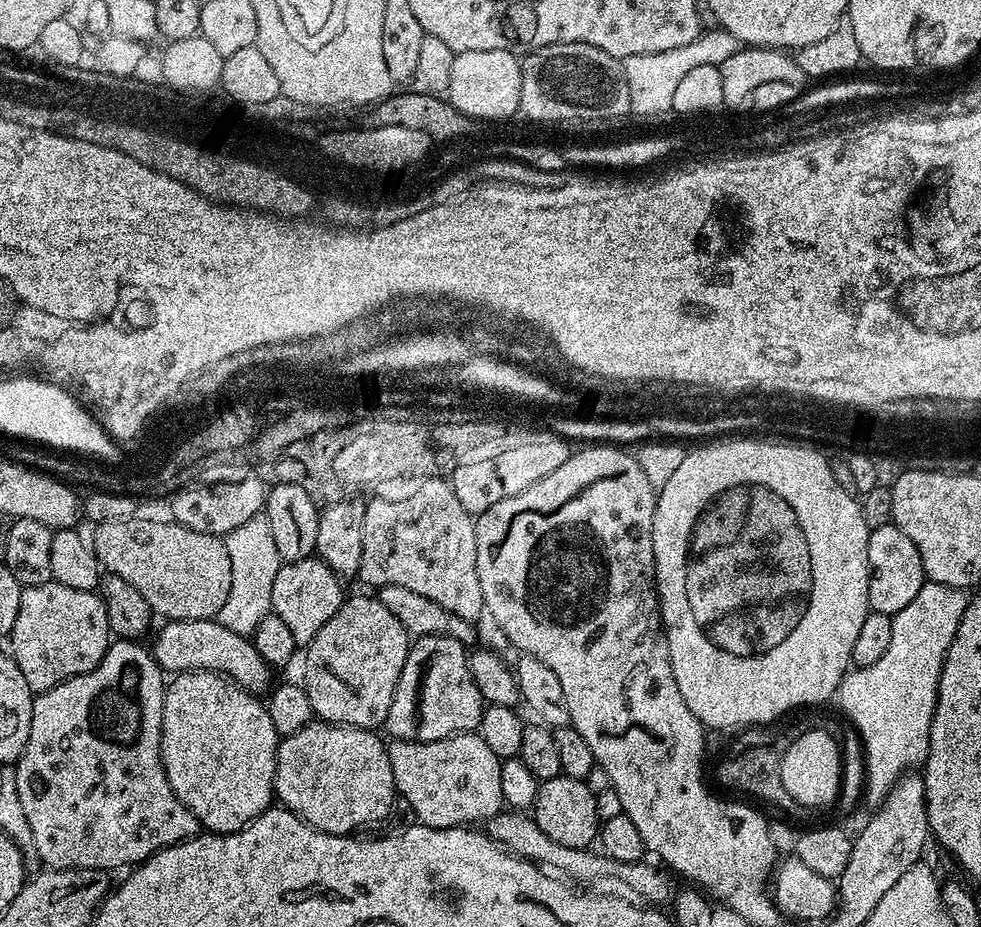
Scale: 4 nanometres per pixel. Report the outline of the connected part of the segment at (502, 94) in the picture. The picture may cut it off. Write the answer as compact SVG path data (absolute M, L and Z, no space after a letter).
M466 50L457 52L450 74L447 99L465 116L480 120L504 120L520 112L522 90L521 61L517 53L502 50Z

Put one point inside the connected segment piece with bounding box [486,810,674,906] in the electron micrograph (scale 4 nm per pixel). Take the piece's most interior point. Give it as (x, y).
(513, 829)

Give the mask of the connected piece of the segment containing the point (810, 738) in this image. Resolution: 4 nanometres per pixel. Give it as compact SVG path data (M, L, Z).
M812 728L801 736L796 736L788 744L788 749L780 752L780 773L786 794L798 802L801 809L828 808L837 803L843 774L842 744L824 728Z

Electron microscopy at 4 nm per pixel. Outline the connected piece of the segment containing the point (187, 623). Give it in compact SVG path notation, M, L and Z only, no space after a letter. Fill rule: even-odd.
M219 619L170 620L161 625L160 633L159 628L155 633L156 641L150 644L150 651L165 673L218 672L233 680L239 688L245 688L253 694L260 694L264 687L269 687L268 679L273 669L262 658L262 654L258 654L255 644L249 637L226 630Z

